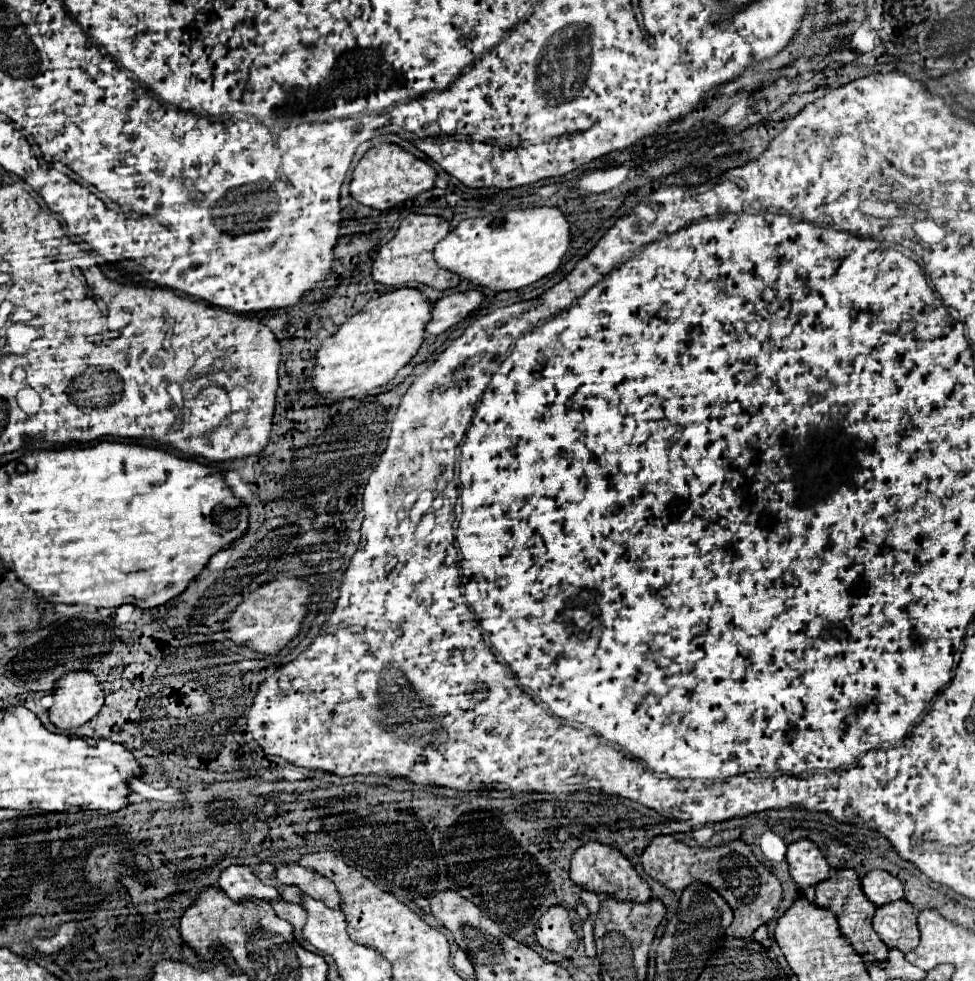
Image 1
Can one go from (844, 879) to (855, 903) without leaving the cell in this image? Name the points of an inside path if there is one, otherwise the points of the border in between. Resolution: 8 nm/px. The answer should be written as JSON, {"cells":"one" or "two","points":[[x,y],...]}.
{"cells":"one","points":[[850,890]]}

